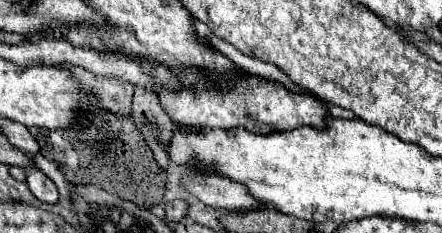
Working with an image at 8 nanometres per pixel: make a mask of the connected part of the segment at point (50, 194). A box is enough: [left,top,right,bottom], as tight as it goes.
[26,168,60,204]

